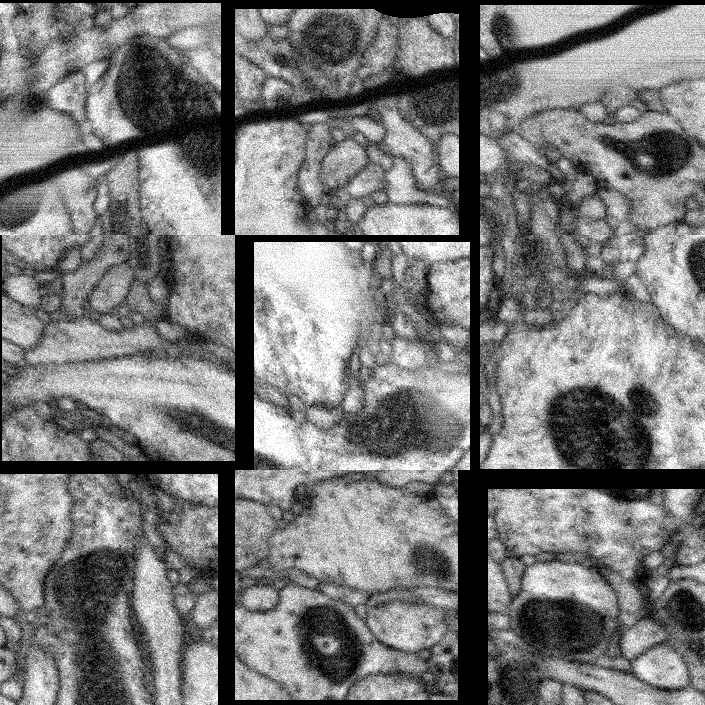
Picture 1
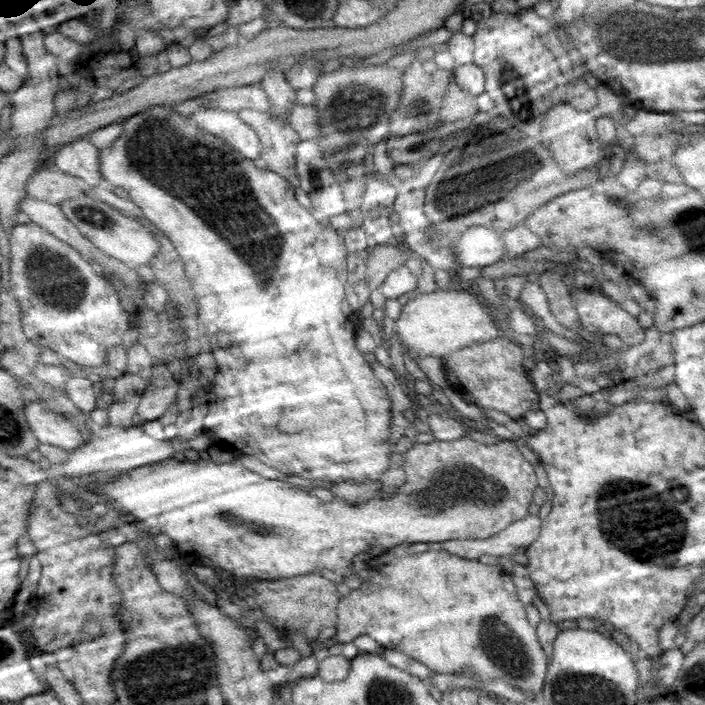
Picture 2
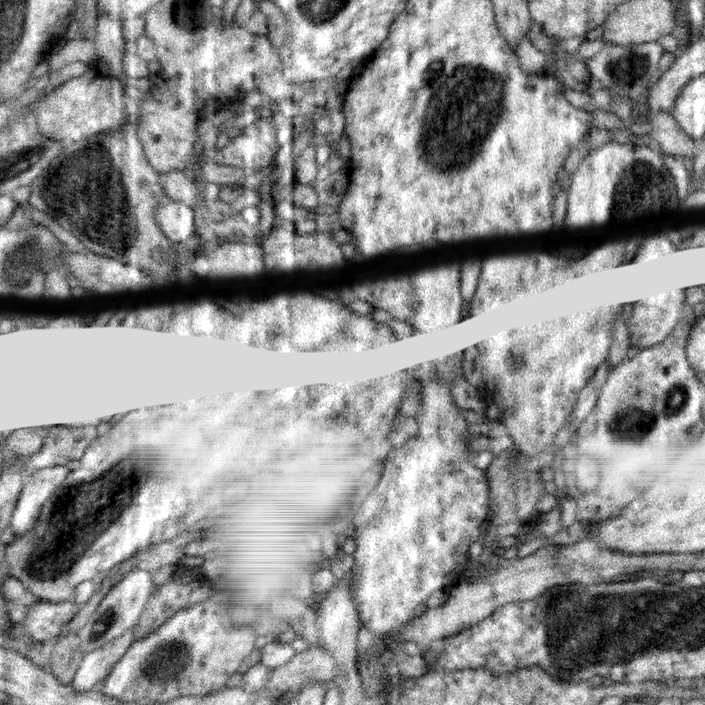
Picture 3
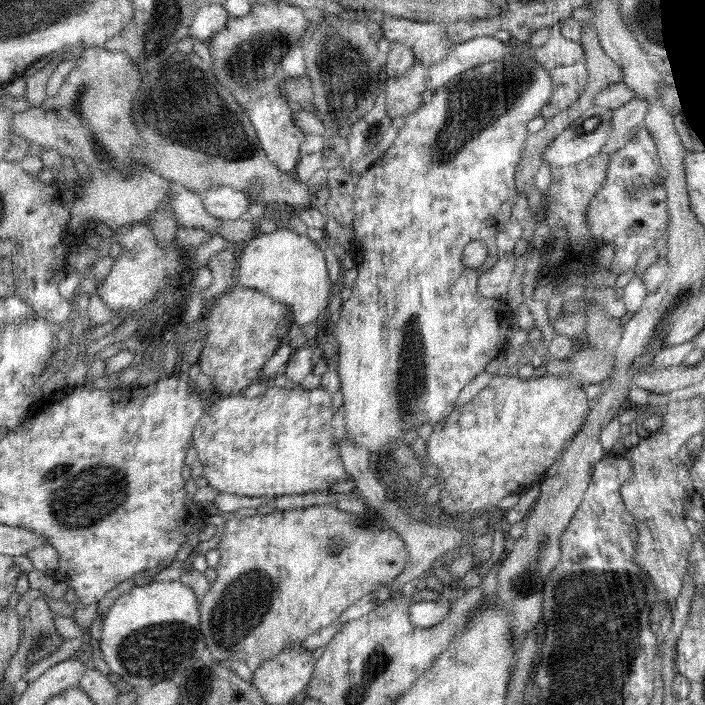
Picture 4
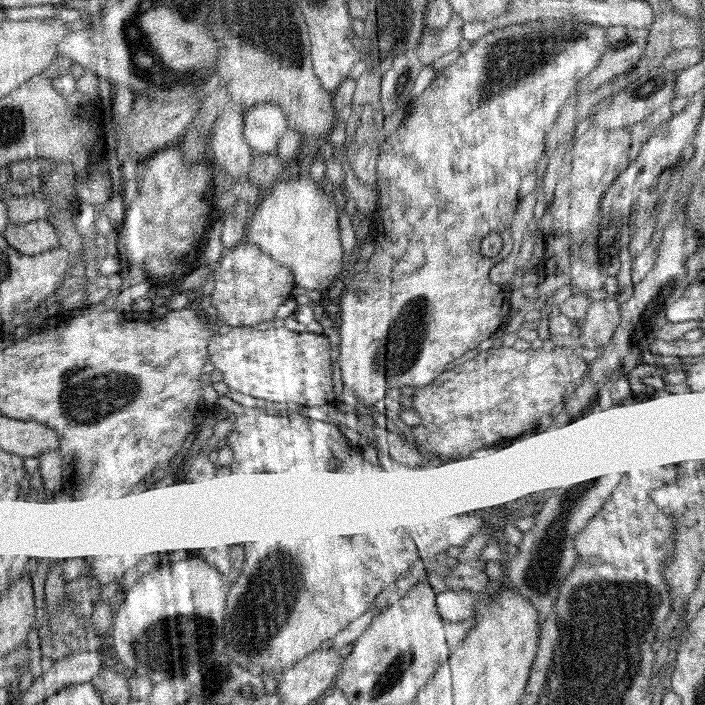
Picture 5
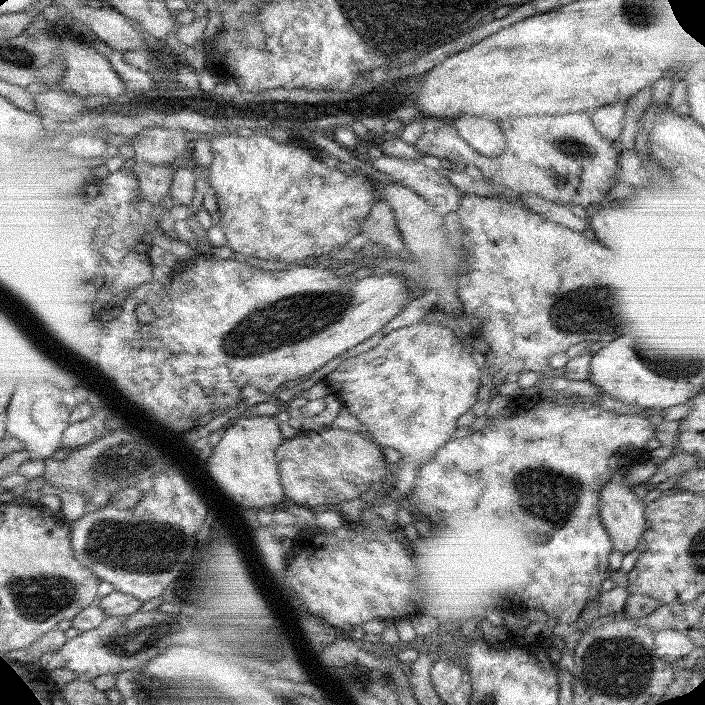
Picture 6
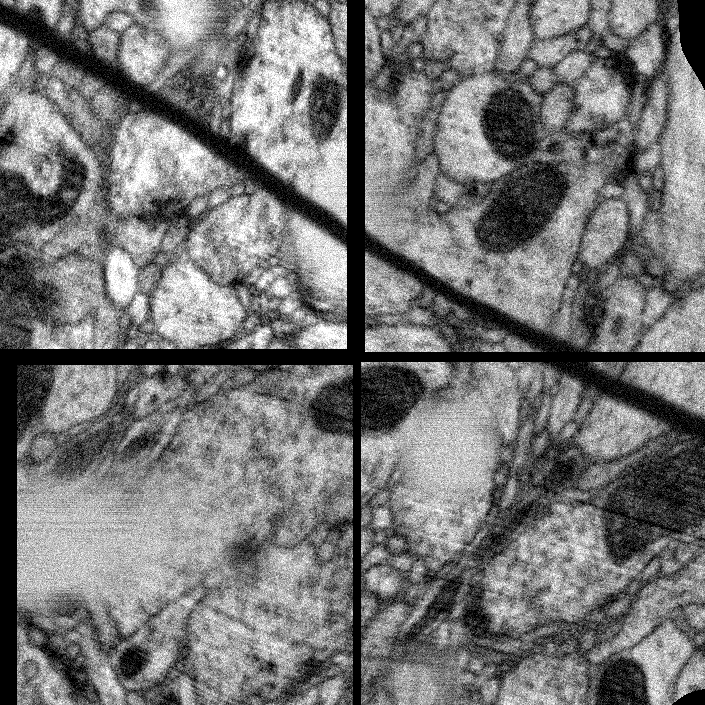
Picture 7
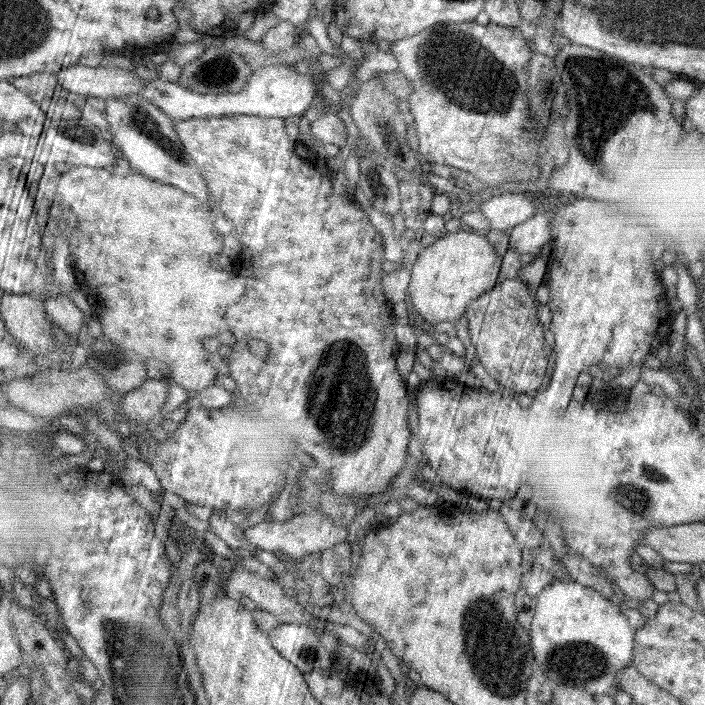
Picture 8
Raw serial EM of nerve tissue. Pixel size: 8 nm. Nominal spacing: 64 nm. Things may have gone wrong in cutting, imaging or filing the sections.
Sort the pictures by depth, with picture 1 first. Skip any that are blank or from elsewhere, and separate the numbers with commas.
1, 2, 3, 4, 5, 6, 7, 8

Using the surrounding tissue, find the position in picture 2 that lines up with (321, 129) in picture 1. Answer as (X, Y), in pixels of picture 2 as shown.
(358, 237)

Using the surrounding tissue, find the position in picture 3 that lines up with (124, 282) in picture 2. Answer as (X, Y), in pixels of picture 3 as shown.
(174, 593)

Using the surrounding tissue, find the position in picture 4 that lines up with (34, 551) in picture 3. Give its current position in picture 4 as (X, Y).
(508, 61)

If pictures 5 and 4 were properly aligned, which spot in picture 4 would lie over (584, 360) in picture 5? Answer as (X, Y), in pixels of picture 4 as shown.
(583, 397)

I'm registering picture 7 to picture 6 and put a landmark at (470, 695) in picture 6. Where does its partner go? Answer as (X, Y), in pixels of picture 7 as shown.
(147, 29)

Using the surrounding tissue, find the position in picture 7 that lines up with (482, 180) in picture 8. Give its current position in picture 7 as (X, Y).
(100, 322)

